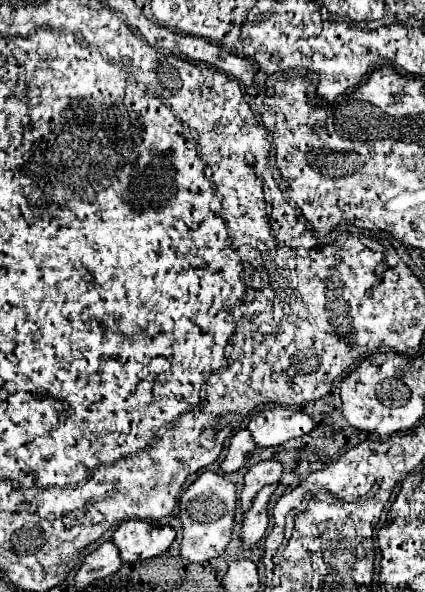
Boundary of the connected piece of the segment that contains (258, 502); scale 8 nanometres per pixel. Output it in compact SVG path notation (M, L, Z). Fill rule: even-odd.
M269 485L269 487L263 487L257 497L253 499L253 505L251 509L245 513L243 517L243 523L241 523L241 543L245 547L251 547L255 545L265 529L267 529L267 523L269 523L269 517L267 517L267 503L269 503L269 497L273 493L277 485Z

